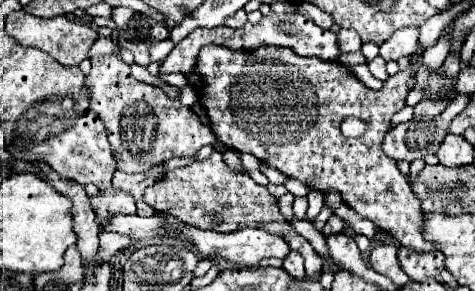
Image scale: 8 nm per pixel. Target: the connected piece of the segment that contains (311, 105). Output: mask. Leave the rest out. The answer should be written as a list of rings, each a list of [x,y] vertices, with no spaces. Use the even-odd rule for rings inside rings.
[[[208,44],[200,50],[194,72],[200,76],[198,84],[198,104],[206,110],[210,128],[218,142],[236,152],[248,152],[260,162],[266,162],[272,168],[278,168],[290,178],[300,180],[302,184],[326,192],[330,188],[338,190],[344,198],[344,204],[354,208],[362,218],[374,222],[374,226],[388,230],[402,246],[416,248],[422,252],[436,250],[436,244],[428,244],[422,238],[422,208],[420,200],[410,188],[408,178],[396,168],[396,162],[382,152],[382,140],[390,126],[392,114],[406,106],[410,70],[390,76],[382,90],[366,88],[348,66],[340,62],[320,60],[320,58],[302,58],[288,48],[278,46],[260,46],[252,52],[236,52],[224,46]],[[354,116],[366,122],[366,132],[358,138],[346,138],[340,132],[344,118]]]

